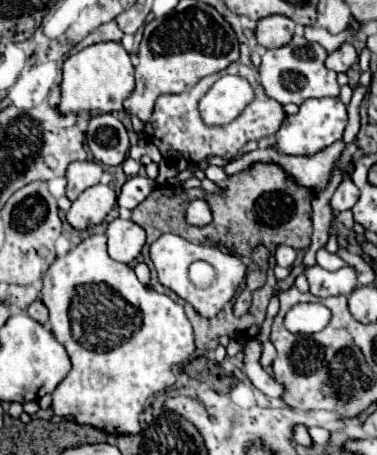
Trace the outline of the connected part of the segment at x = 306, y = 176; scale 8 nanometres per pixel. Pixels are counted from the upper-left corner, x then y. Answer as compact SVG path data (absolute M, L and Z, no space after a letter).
M339 141L339 143L333 143L331 147L319 151L315 157L291 157L291 155L281 155L279 151L271 149L269 145L261 145L259 149L229 163L225 167L225 171L227 171L227 175L235 175L241 169L247 169L257 161L275 163L275 165L283 167L283 171L287 171L287 175L291 175L295 179L295 183L299 183L301 187L307 187L313 193L319 193L329 183L331 171L335 167L337 159L341 157L343 149L345 149L345 143Z

